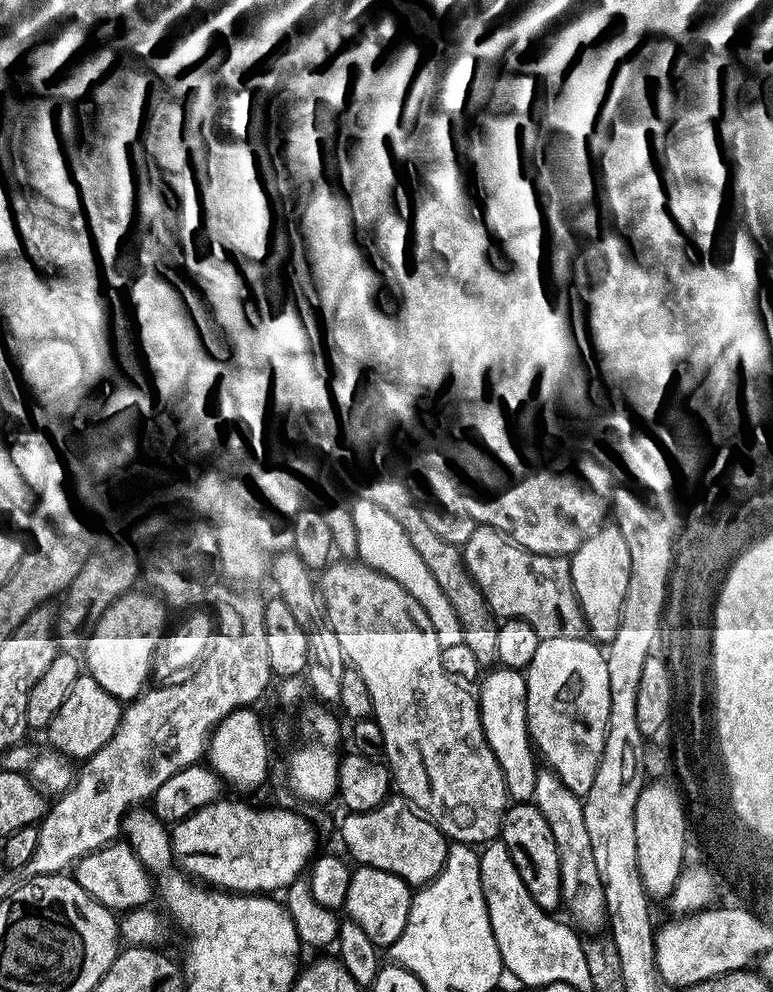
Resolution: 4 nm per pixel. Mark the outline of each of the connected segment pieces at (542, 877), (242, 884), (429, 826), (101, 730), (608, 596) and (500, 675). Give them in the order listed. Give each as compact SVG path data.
M531 802L525 804L513 803L505 808L504 817L500 823L499 843L510 850L510 859L518 866L518 874L522 882L526 882L526 890L530 890L530 898L538 902L545 912L552 914L562 904L560 895L560 859L558 846L554 846L554 833L550 831L550 822L542 818L542 810L538 810Z
M221 798L195 808L183 820L175 821L170 832L174 863L185 876L225 892L241 894L276 894L287 890L296 880L301 879L300 872L312 864L317 855L316 828L291 807L255 808L252 804L242 804L238 800Z
M396 794L369 812L348 812L340 824L347 855L360 866L386 870L410 886L423 886L436 877L446 862L449 841L443 832L403 796Z
M82 674L74 686L70 686L70 694L66 694L66 702L58 706L58 714L48 723L47 743L55 752L67 756L69 761L83 762L89 760L110 738L114 738L114 730L118 730L120 719L124 713L122 701L117 696L102 690L94 677Z
M605 523L582 542L577 552L571 553L570 559L574 590L582 606L587 635L595 643L607 646L614 634L618 634L622 602L626 598L626 586L630 586L630 550L626 547L626 538L622 538L622 530L615 523Z
M496 666L483 673L479 688L482 730L486 734L486 742L490 742L490 750L494 750L494 758L498 758L498 766L502 770L506 786L509 790L530 790L536 781L538 756L528 734L528 681L525 673L518 668Z

